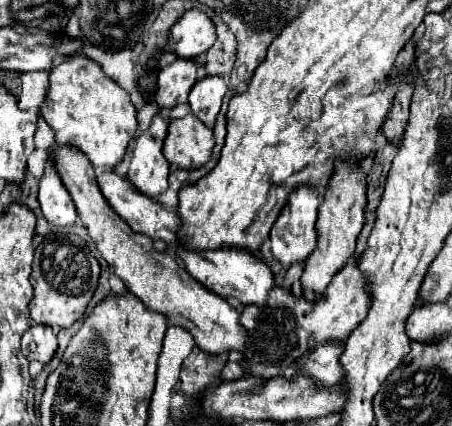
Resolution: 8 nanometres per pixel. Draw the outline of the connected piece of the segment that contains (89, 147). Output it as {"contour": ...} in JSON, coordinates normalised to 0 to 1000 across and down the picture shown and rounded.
{"contour":[[[150,129],[111,167],[111,204],[88,246],[88,270],[119,303],[128,340],[155,340],[181,354],[208,392],[252,397],[279,359],[283,336],[301,322],[301,251],[288,223],[248,190],[226,157],[190,129]]]}

